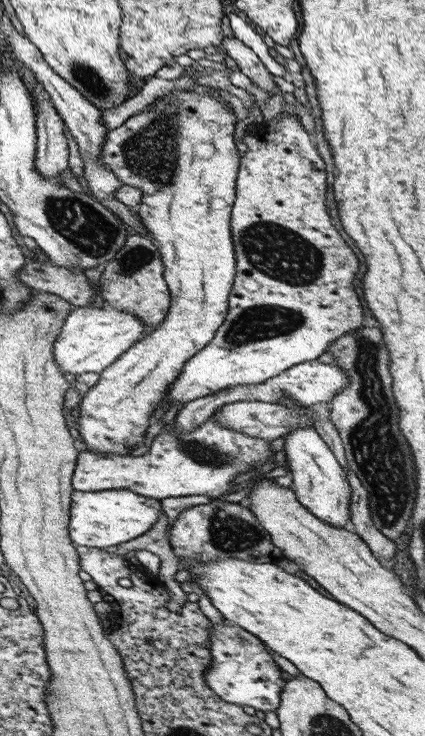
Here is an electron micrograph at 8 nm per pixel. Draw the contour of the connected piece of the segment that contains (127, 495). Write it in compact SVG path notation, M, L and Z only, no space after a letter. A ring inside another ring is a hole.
M73 490L68 509L67 534L75 546L107 548L127 542L143 534L155 523L160 501L133 494L131 490L99 490L99 492L79 492Z

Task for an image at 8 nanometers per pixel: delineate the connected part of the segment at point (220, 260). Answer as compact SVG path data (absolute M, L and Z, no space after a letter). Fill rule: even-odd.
M175 90L167 95L155 99L145 109L128 117L119 127L109 131L103 138L103 144L101 144L101 152L99 152L99 159L104 162L104 166L111 170L111 173L115 174L115 177L121 181L121 184L127 186L137 187L141 189L141 200L136 205L137 215L141 217L141 223L145 227L145 231L151 235L152 242L157 245L159 249L159 259L163 263L163 279L167 285L170 303L163 321L151 329L151 331L145 332L143 337L137 342L134 342L127 350L123 351L119 357L115 359L109 366L99 374L99 380L95 386L91 386L87 393L81 397L79 402L79 419L77 420L77 430L80 441L85 445L86 450L91 452L97 452L97 454L121 454L121 456L134 454L142 449L145 433L147 426L149 426L149 416L155 412L160 403L166 398L169 393L170 387L173 382L178 378L179 374L183 369L183 362L187 358L191 358L193 354L199 352L206 346L207 342L213 338L213 334L222 324L227 314L228 309L228 296L231 290L233 277L235 276L236 258L233 250L233 244L230 233L230 212L231 205L234 201L234 182L239 167L239 157L241 155L241 149L235 146L235 140L233 139L233 132L235 132L235 123L238 121L235 119L235 115L231 113L231 109L227 109L221 101L217 101L211 91L207 91L207 95L198 95L193 90Z

